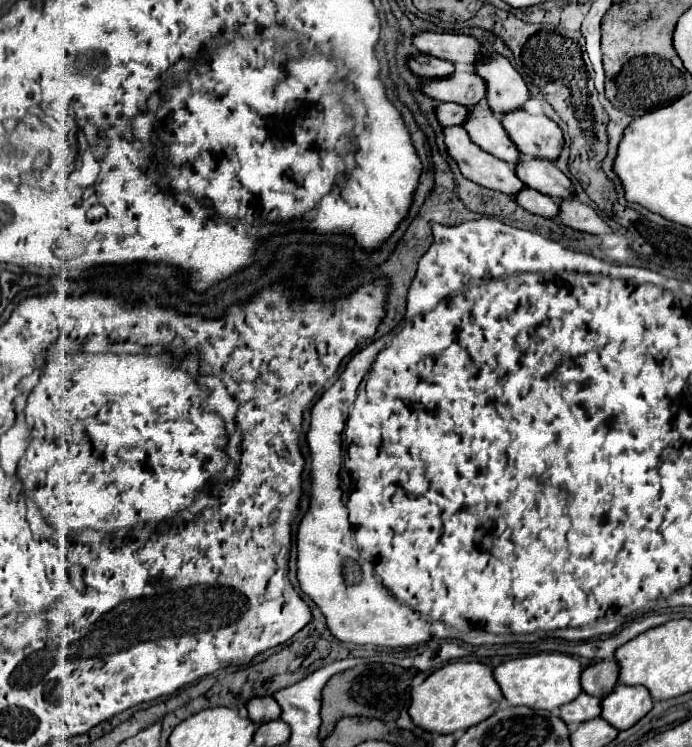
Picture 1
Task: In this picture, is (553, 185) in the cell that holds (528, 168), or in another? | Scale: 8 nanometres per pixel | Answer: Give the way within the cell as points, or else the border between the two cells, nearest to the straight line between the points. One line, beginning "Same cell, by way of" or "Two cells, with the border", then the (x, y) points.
Same cell, by way of (541, 176)

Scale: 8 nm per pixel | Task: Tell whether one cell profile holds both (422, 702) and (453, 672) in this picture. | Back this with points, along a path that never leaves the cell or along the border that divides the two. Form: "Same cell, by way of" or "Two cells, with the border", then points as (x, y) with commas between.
Same cell, by way of (431, 683)

